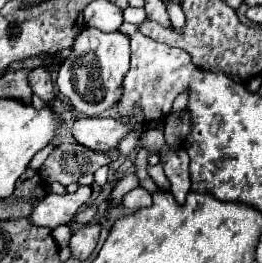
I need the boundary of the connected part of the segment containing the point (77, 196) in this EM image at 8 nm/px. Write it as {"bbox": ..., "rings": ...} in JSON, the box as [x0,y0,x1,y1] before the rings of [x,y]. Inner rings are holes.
{"bbox":[29,185,91,229],"rings":[[[81,185],[75,193],[67,195],[51,193],[39,201],[39,205],[29,215],[29,221],[37,227],[47,227],[47,229],[67,225],[73,219],[73,215],[79,211],[79,207],[87,203],[89,197],[91,197],[89,185]]]}

